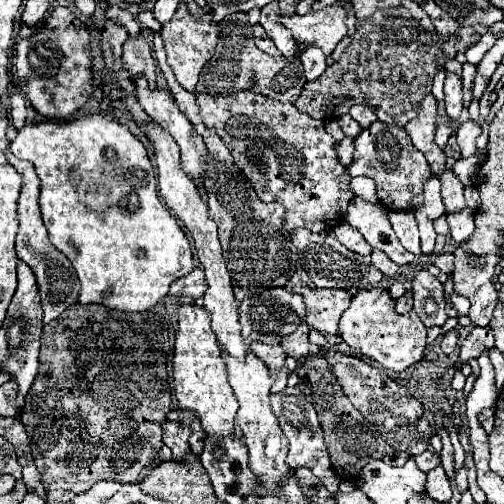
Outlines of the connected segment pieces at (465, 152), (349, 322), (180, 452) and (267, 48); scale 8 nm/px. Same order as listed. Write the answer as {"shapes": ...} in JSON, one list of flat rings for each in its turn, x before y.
{"shapes":[[[469,118,465,124,459,126,459,130,457,130,457,142,459,142,459,146,461,146,461,156,463,156,463,158,471,156,471,154,477,150,475,142,477,142,477,138,481,136,481,132,483,132,481,126,479,126,477,122,473,122,471,118]],[[367,288,359,290,353,296,351,306,343,312,341,338,365,358,375,360,381,368,405,370,423,358,427,344,427,330,413,310,407,314,397,314,395,300,389,296,387,290]],[[165,422,163,424,163,428,165,428,165,434,163,434,163,442,165,442,165,446,169,446,171,448,171,452,173,452,173,460,183,460,185,458,185,454,189,452,189,434,191,434,191,428,187,428,187,426,181,426,181,424,177,424,177,422]],[[261,24,253,26,253,36,255,36,255,44,257,48,261,48,263,52,271,54,271,56,281,56,281,52,277,50,277,46,273,44,273,40,269,36,265,36,265,30,261,28]]]}

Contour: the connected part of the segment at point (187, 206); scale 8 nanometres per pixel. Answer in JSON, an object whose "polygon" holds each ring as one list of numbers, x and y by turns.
{"polygon":[[147,126,147,136,155,146,155,160,157,160,157,176,159,176,159,194,165,198,167,206,175,212,175,216,185,224,191,238,195,240,195,250,199,256,199,262,205,268,205,280,209,284,205,296,203,296,203,308,211,314,211,328,219,340,219,344,227,350,229,356,235,356,237,360,245,360,247,346,241,336,241,324,239,324,239,306,233,296,231,276,225,268,225,260,221,256,221,246,217,238,217,224,209,218,207,204,197,194,197,186,189,180,189,176,183,172,179,164,179,148,175,140,159,126]]}

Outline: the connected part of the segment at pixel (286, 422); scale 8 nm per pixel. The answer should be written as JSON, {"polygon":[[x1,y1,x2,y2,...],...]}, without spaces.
{"polygon":[[285,388,277,394,271,394,271,408,279,420,279,426,283,430,283,434,287,436,289,440,289,454,287,454,287,464,291,468,297,468,297,466,305,466,309,468,317,478,321,478,323,486,335,494,339,490,339,476,337,472,333,470,331,466,331,460,329,460,329,452,325,448,325,440,323,440,323,430,319,426,319,420,317,420,317,412,313,408,313,404,309,400,305,400,305,396,299,392,299,388]]}

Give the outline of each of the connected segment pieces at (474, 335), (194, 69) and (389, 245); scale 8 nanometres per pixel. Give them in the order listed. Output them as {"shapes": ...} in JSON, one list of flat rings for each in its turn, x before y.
{"shapes":[[[485,326,485,328,473,328,471,334,463,340,459,362,467,362,471,358,477,358,483,350,489,350,489,348,493,348,491,328,489,326]],[[181,2,175,12,173,18,163,24,160,30,163,44,165,44,165,52,167,52,167,62,171,66,171,70,175,72,177,82,189,90,195,92,197,86,197,76,201,72,201,68,205,66,205,62,213,56,215,46,217,46,217,38,219,38,219,26,213,24,211,16,203,16,203,18,193,18,189,14,187,4]],[[353,198,349,202,345,220,353,228,357,228,373,248,383,250,395,264,413,264,417,260,397,240,391,224,387,220,387,214,379,208,373,208,369,202,365,202,361,198]]]}

